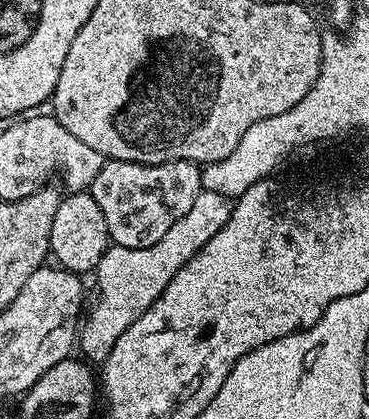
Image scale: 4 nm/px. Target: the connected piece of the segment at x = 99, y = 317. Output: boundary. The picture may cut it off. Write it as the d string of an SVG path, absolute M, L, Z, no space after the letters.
M201 189L190 211L186 211L186 215L182 215L182 219L178 219L178 223L174 223L174 227L170 227L154 247L131 249L109 244L94 270L96 302L89 315L87 312L78 333L78 349L85 353L83 356L89 362L103 363L107 359L118 335L122 335L122 331L126 331L126 327L130 327L130 323L134 323L134 319L147 311L162 291L166 291L166 283L170 283L176 272L220 230L222 223L226 223L232 207L229 198Z

